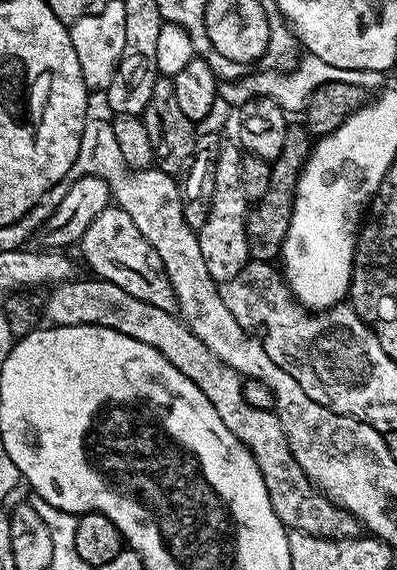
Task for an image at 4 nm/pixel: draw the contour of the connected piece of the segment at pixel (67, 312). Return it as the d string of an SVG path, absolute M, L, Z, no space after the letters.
M79 281L56 285L50 291L52 294L45 298L45 318L50 325L104 326L157 348L157 352L161 352L173 368L180 370L185 377L193 380L193 384L197 384L197 388L201 388L201 392L205 392L209 404L217 408L217 416L221 416L225 428L229 428L229 432L237 436L237 440L241 440L241 444L245 444L255 457L273 504L273 512L277 512L288 531L300 530L306 534L318 534L321 538L354 538L360 533L358 520L336 505L299 467L287 443L285 428L281 428L281 420L274 409L251 407L243 394L245 382L241 375L217 360L217 356L213 356L213 352L209 352L209 348L193 336L186 322L170 310L162 310L145 300L137 300L137 296L129 296L129 292L117 288L117 284L112 282Z

